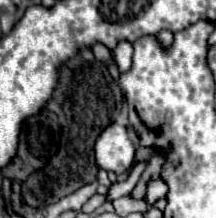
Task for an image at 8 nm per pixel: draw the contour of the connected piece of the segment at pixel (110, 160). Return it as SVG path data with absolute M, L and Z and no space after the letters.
M110 124L96 140L96 162L100 168L104 168L106 172L116 172L116 174L124 174L134 166L134 154L136 154L136 146L130 138L128 128L120 126L120 124Z

